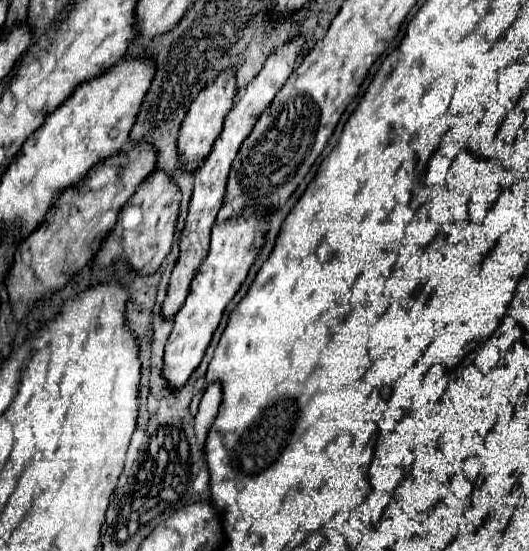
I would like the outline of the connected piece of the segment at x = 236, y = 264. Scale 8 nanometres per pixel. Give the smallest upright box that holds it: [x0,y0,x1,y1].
[162,218,268,390]

